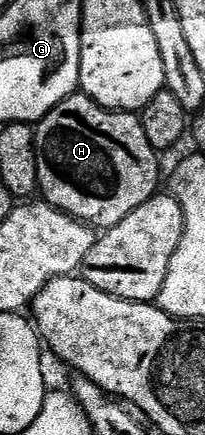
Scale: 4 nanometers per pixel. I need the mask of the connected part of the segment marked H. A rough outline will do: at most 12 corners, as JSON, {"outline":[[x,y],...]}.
{"outline":[[90,96],[36,125],[44,203],[108,230],[158,195],[140,115]]}

